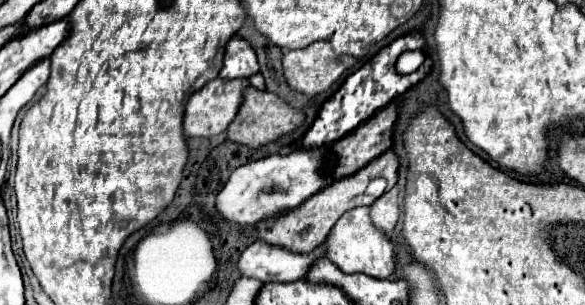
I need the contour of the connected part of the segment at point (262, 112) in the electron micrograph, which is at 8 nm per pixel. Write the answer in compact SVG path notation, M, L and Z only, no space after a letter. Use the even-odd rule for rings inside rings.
M254 87L246 89L246 97L242 99L242 105L238 109L238 117L228 125L226 133L228 139L234 143L242 143L248 147L260 147L274 139L278 139L284 133L294 131L298 125L302 125L302 117L298 117L298 111L292 109L284 99L280 99L274 93L258 91Z

